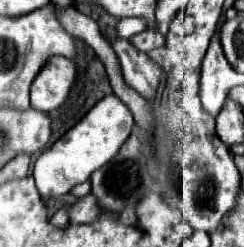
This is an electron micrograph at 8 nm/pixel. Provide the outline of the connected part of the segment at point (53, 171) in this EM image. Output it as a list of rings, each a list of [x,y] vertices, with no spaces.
[[[105,95],[103,99],[99,99],[75,127],[71,127],[49,149],[45,149],[35,161],[33,177],[39,195],[43,199],[59,197],[69,193],[75,185],[87,181],[97,167],[103,167],[109,159],[113,159],[113,155],[117,155],[119,147],[129,137],[131,127],[133,127],[133,115],[119,97]]]

